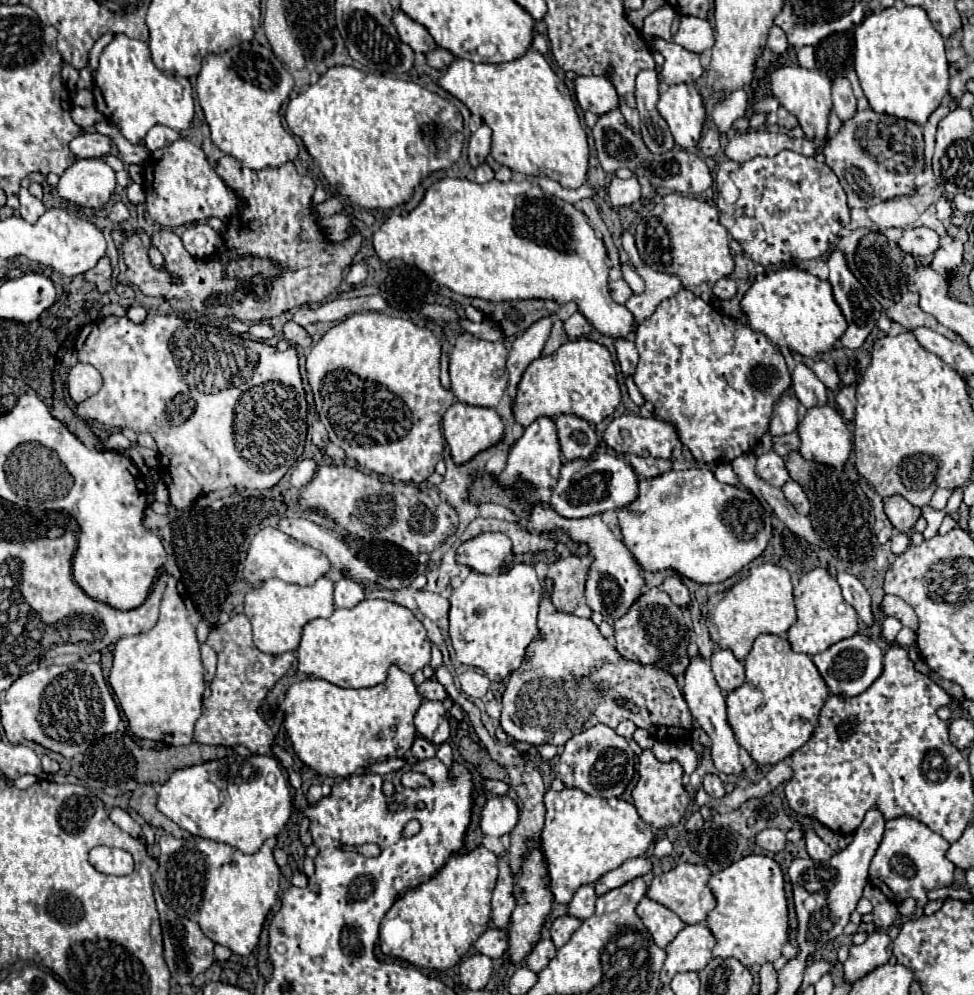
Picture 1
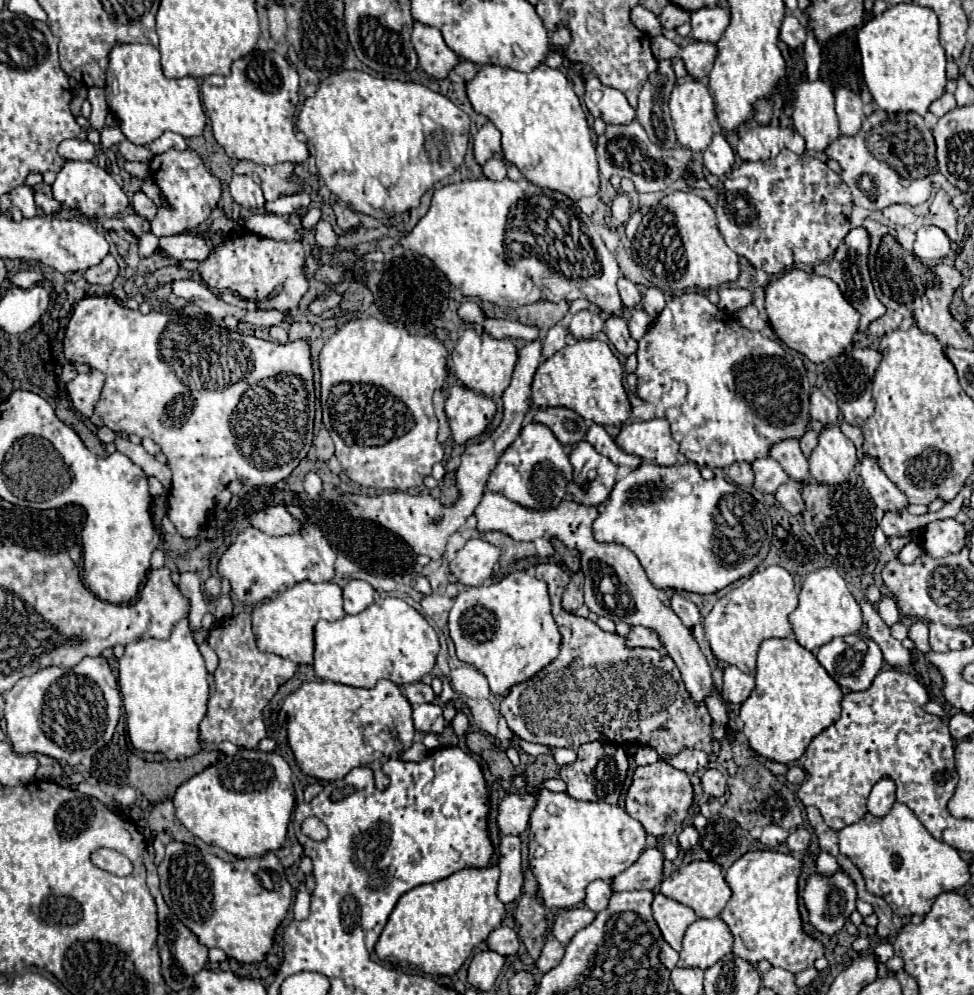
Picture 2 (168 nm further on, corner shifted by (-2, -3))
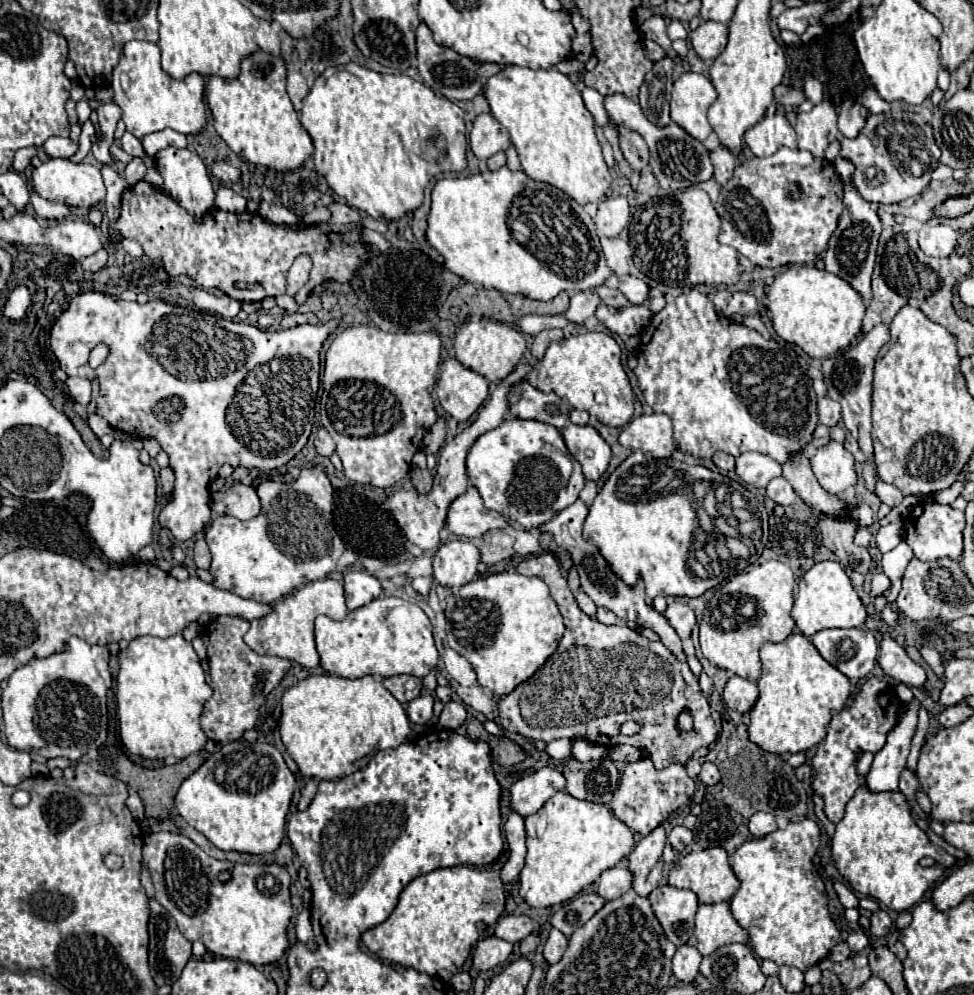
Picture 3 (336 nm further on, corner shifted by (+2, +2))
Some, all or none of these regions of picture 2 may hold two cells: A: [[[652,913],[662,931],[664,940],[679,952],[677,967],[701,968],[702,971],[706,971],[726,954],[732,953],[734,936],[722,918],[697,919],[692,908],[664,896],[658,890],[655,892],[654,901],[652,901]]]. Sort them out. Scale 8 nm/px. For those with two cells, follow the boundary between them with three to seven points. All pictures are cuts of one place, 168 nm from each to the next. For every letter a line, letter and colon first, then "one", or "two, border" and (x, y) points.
A: two, border (697, 919), (685, 930), (679, 953)

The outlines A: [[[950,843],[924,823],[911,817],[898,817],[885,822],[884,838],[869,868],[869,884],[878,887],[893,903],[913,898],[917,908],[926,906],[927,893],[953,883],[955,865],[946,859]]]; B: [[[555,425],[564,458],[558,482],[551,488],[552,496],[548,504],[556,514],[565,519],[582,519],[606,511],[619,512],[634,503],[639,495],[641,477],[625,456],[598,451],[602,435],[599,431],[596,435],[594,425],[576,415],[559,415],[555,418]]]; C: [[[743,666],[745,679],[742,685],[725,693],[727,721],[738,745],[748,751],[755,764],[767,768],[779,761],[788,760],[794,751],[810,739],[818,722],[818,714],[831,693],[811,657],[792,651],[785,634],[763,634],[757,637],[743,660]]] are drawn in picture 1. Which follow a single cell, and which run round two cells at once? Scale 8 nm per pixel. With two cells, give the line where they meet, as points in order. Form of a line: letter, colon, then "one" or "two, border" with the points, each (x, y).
A: one
B: two, border (597, 451), (585, 460), (578, 458), (564, 461)
C: one

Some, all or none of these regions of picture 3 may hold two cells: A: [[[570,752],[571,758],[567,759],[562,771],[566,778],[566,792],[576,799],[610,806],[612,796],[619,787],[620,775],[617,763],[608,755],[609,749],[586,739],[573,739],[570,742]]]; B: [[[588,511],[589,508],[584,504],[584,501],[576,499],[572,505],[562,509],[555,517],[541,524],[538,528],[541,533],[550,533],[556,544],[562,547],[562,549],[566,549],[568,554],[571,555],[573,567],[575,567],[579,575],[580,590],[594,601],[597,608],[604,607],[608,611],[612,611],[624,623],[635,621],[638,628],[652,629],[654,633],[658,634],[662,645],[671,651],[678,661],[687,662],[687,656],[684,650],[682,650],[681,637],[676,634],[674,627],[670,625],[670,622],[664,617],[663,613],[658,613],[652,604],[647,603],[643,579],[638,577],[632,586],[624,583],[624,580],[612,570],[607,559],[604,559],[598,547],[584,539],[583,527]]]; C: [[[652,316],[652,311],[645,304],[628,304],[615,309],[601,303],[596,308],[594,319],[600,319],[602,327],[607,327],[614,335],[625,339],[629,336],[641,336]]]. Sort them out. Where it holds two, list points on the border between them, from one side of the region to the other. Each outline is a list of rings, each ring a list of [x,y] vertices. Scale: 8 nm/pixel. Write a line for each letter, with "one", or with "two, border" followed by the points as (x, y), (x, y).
A: two, border (607, 754), (585, 761), (571, 758)
B: one
C: one

